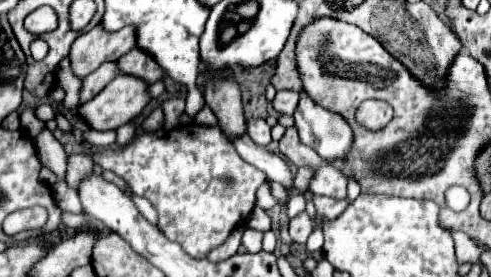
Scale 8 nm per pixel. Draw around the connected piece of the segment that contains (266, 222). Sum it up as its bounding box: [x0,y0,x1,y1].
[248,206,270,232]

